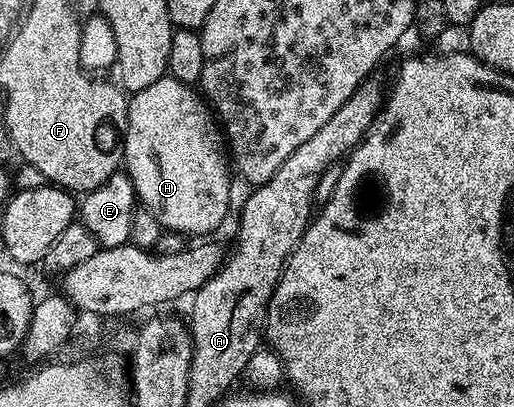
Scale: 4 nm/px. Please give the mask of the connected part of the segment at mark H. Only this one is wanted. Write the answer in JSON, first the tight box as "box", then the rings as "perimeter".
{"box":[122,76,232,236],"perimeter":[[[164,76],[161,80],[149,84],[149,88],[141,88],[130,95],[127,104],[127,130],[123,133],[122,165],[125,167],[125,173],[133,180],[136,199],[142,203],[146,210],[153,212],[153,216],[157,216],[157,220],[163,225],[164,231],[175,231],[186,236],[192,236],[192,234],[199,234],[195,236],[211,236],[214,235],[211,233],[226,220],[227,213],[232,209],[229,204],[229,184],[231,183],[232,175],[230,173],[227,174],[229,158],[225,153],[225,135],[216,115],[209,109],[202,93],[194,85],[170,76]]]}

